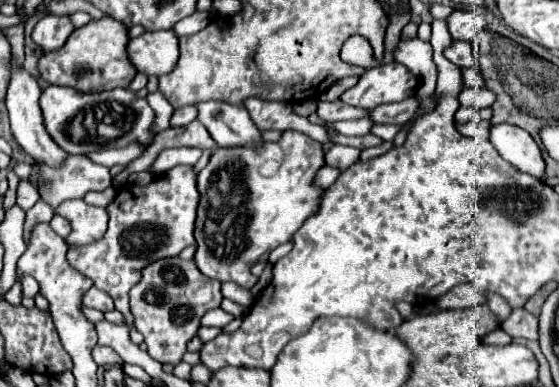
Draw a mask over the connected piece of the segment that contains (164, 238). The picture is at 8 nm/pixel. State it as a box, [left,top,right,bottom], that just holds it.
[66,166,200,326]

